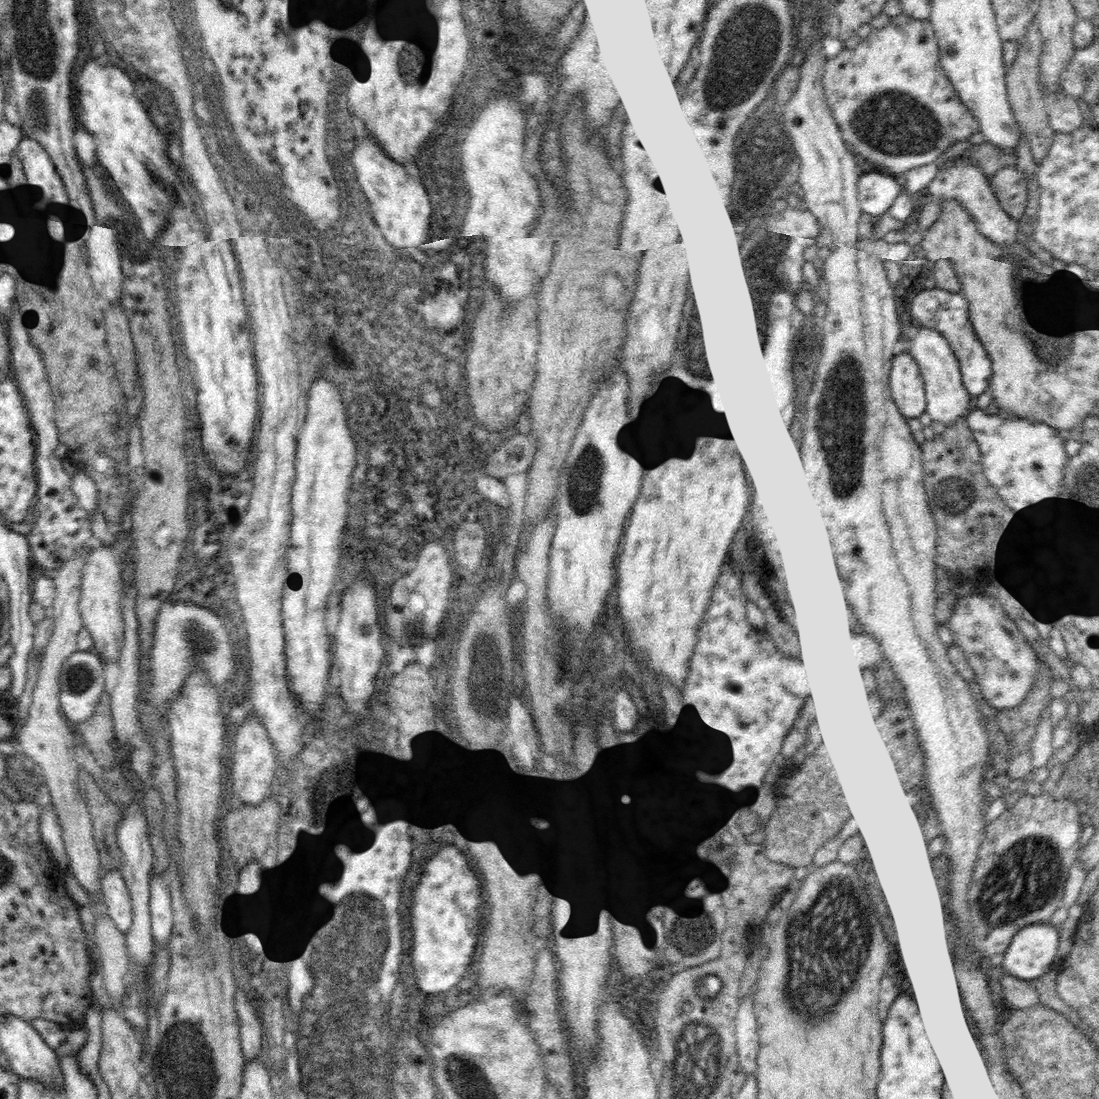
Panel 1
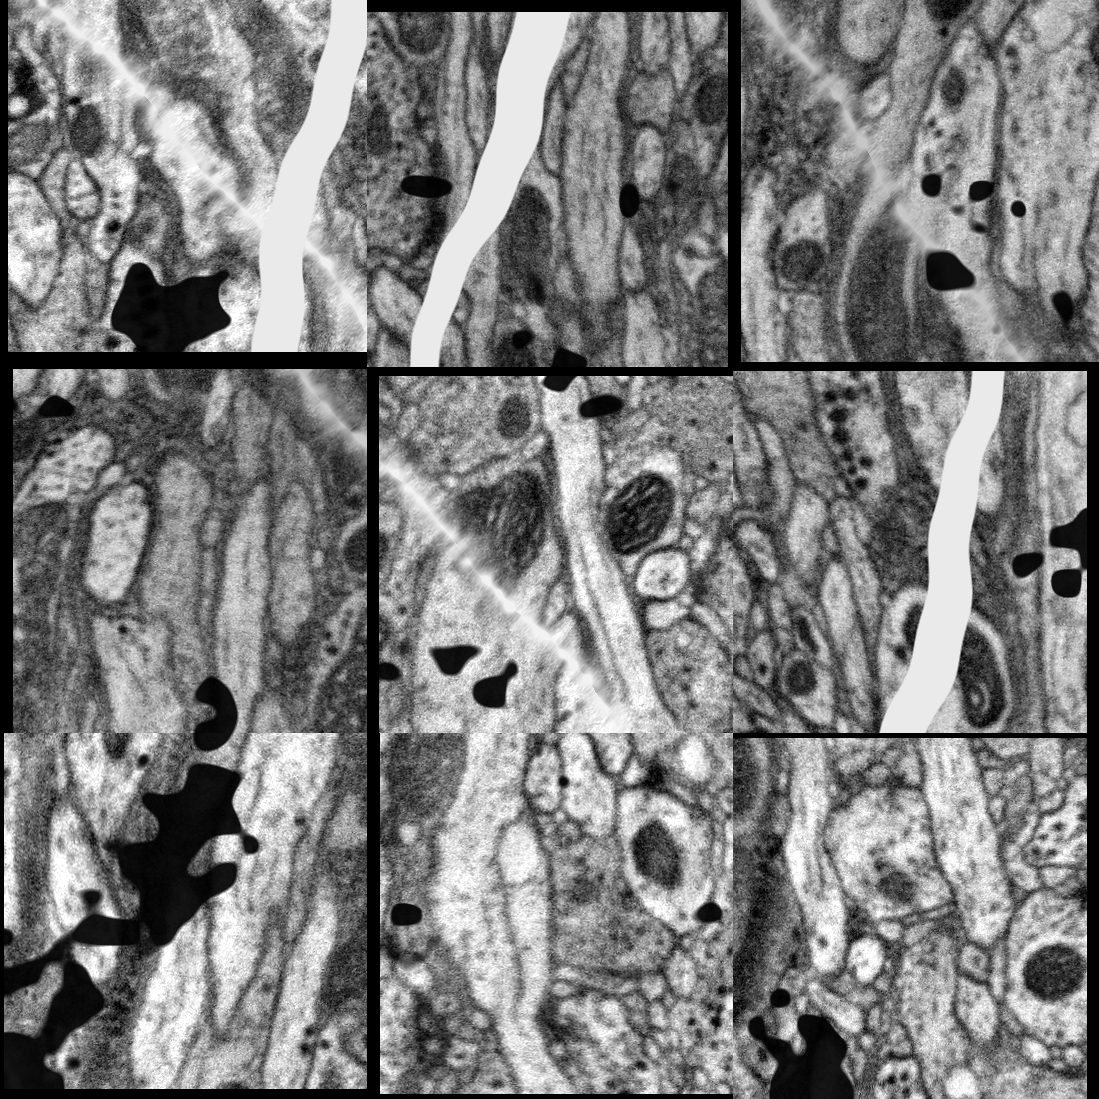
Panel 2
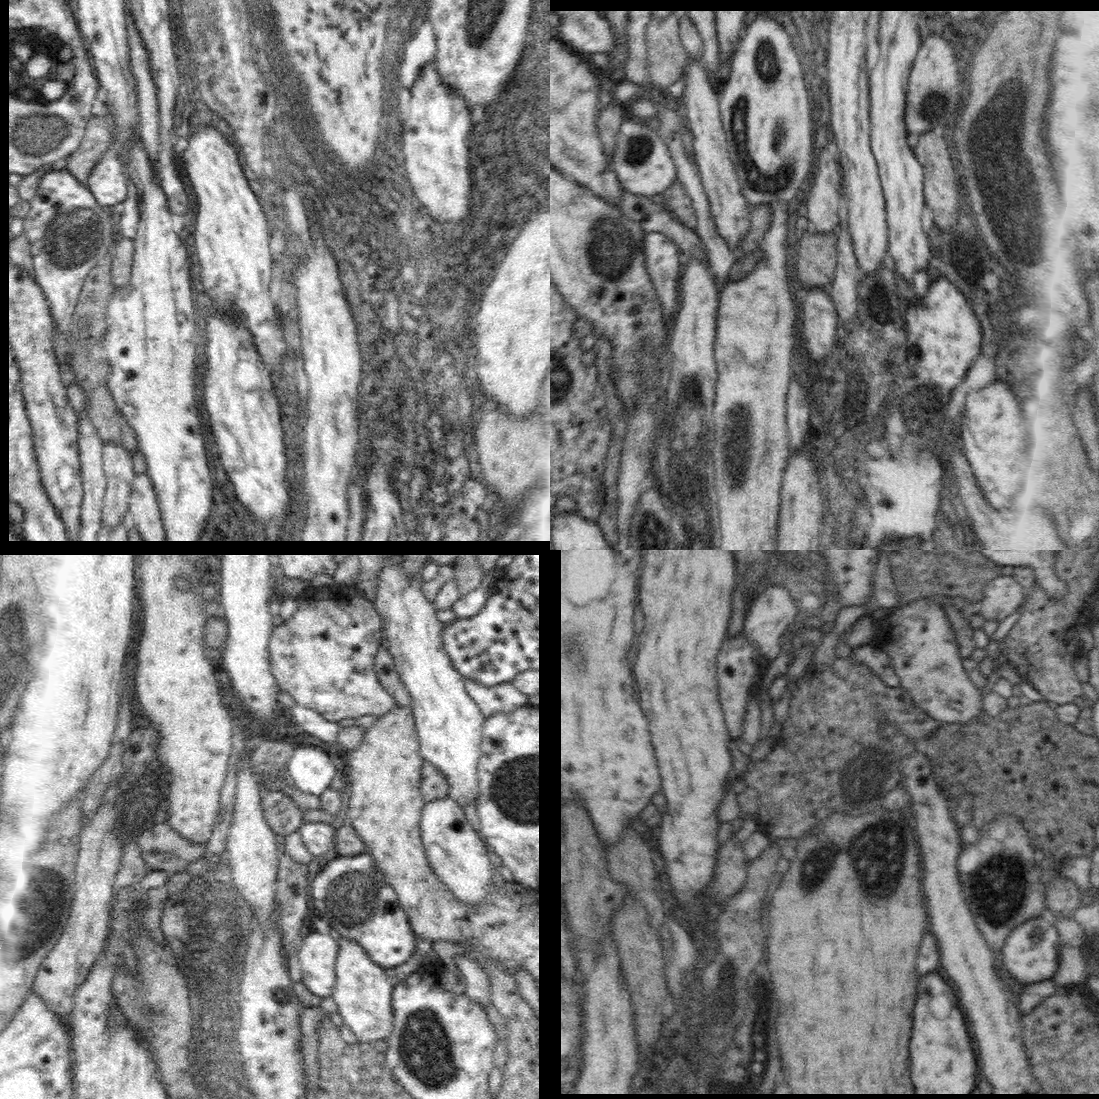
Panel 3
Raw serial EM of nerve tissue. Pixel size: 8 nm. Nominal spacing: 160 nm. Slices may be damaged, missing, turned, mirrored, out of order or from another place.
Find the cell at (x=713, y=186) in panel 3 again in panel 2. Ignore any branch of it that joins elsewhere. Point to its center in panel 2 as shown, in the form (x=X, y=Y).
(x=836, y=599)

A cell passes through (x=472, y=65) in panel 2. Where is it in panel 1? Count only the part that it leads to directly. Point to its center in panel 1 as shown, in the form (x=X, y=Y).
(x=118, y=901)

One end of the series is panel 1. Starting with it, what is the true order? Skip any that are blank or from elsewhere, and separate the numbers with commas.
1, 2, 3

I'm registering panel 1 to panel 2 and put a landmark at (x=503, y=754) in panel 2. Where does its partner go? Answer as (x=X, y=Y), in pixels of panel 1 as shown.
(x=871, y=361)

